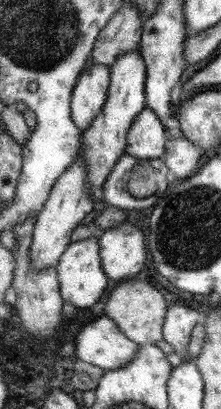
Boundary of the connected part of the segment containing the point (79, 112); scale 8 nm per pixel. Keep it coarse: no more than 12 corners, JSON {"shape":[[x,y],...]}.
{"shape":[[92,63],[72,89],[70,118],[86,130],[106,101],[109,68]]}

